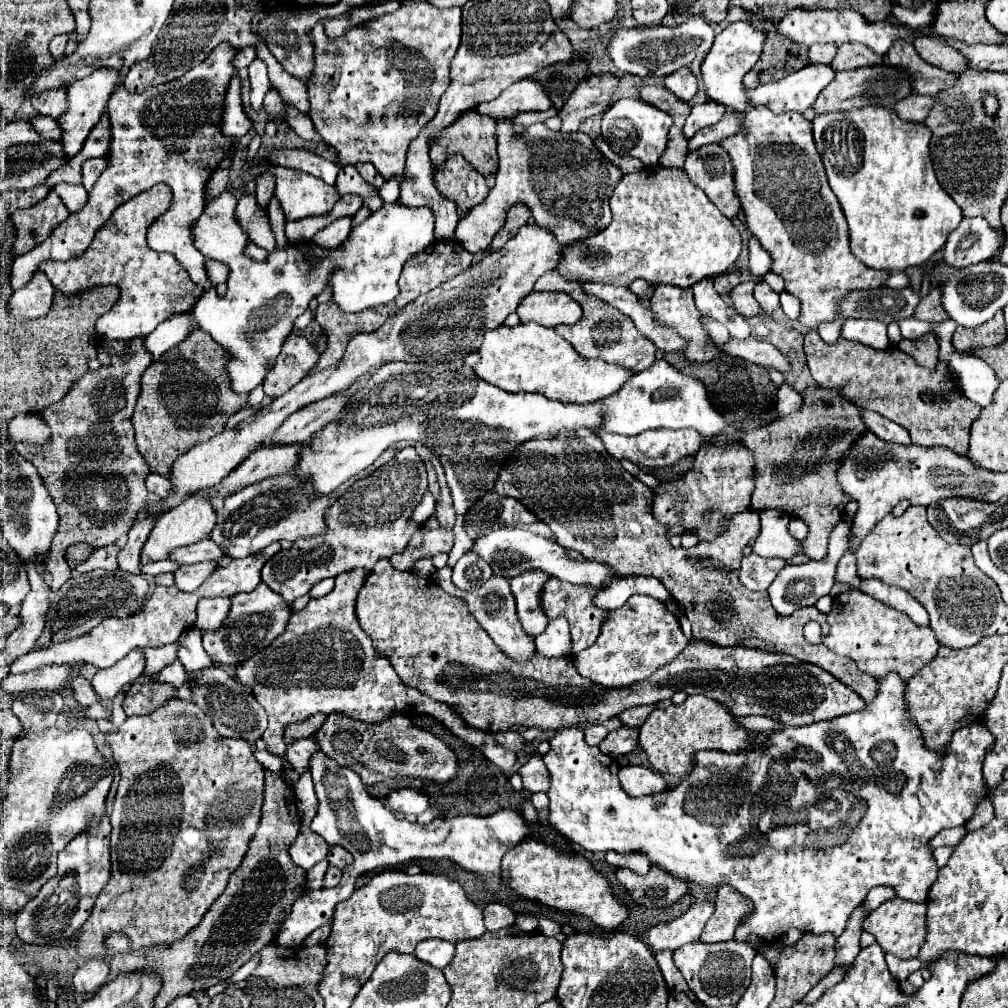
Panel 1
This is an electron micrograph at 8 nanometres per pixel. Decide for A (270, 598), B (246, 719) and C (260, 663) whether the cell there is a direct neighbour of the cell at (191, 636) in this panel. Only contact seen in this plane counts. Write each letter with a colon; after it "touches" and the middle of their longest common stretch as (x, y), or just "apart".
A: touches (205, 650)
B: touches (203, 671)
C: apart

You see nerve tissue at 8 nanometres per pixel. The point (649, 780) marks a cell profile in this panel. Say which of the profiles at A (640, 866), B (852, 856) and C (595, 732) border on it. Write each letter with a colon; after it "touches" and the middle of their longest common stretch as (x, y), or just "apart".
A: apart
B: touches (633, 796)
C: apart

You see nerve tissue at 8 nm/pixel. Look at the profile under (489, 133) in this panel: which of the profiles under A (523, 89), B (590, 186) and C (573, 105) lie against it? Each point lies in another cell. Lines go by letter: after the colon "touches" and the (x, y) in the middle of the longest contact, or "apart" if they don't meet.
A: touches (484, 114)
B: touches (497, 146)
C: apart

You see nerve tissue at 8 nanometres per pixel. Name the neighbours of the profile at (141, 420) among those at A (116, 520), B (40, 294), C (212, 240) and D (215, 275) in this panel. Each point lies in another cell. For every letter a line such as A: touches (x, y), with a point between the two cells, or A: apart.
A: touches (132, 423)
B: apart
C: touches (220, 346)
D: apart

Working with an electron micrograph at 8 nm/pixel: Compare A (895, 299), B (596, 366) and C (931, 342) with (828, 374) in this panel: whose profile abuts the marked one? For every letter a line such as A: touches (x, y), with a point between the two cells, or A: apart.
A: touches (824, 341)
B: apart
C: touches (916, 360)

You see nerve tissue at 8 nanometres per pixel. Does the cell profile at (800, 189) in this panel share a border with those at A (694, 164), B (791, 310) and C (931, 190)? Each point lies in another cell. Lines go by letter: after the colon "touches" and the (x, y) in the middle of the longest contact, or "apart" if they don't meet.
A: touches (732, 174)
B: touches (791, 294)
C: touches (840, 204)

